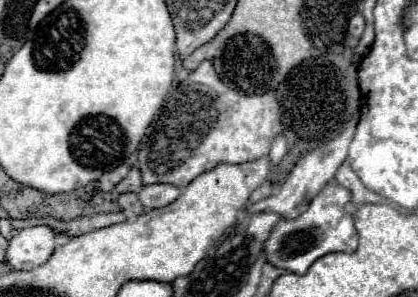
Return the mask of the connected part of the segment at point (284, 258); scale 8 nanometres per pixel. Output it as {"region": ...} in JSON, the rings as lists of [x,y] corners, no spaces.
{"region":[[[330,181],[310,201],[308,209],[296,219],[280,219],[264,243],[264,257],[272,267],[304,275],[310,265],[328,253],[354,253],[358,247],[358,233],[354,215],[346,209],[350,205],[350,189]]]}

